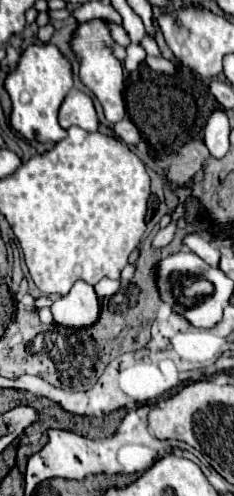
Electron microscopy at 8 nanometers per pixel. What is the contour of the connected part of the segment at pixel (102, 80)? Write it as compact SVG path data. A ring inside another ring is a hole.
M102 19L82 23L78 27L76 35L74 35L74 41L72 41L74 51L80 57L80 77L82 77L84 85L90 91L94 91L94 95L102 103L106 119L110 123L118 123L127 114L123 93L125 78L122 77L122 65L120 65L120 61L112 55L112 45L114 45L114 39L110 37L110 31L108 31L108 27L104 25Z

